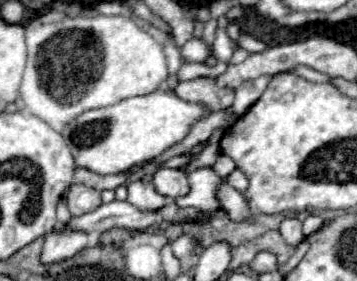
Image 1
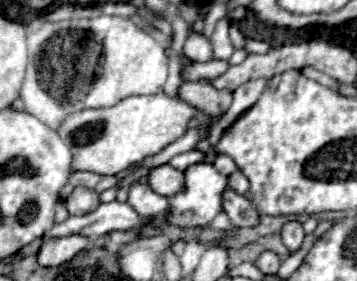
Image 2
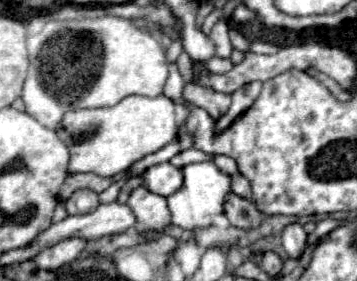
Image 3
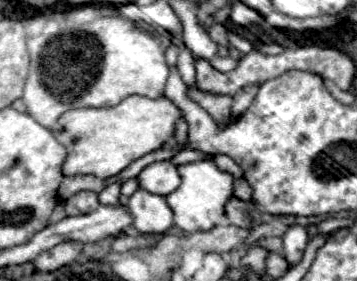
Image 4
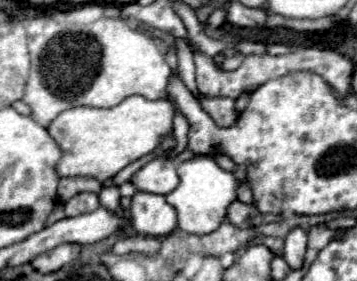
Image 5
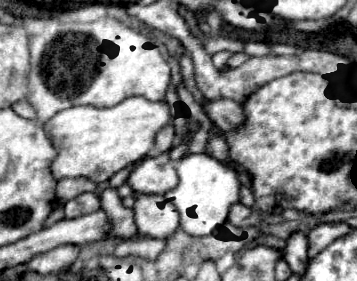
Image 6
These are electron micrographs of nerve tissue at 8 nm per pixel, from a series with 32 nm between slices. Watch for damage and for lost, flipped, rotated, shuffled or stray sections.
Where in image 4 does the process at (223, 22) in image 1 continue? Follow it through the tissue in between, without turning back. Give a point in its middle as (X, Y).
(218, 33)

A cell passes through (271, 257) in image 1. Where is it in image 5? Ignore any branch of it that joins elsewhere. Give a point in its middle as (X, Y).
(280, 269)

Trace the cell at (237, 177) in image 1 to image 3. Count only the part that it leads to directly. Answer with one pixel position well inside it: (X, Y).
(241, 188)

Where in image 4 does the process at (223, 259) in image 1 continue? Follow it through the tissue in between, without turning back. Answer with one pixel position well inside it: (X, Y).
(213, 270)

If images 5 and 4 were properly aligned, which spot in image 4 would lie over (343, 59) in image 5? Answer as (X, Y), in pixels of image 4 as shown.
(343, 59)

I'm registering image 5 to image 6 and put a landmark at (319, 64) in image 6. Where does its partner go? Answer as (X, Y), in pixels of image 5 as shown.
(319, 64)

